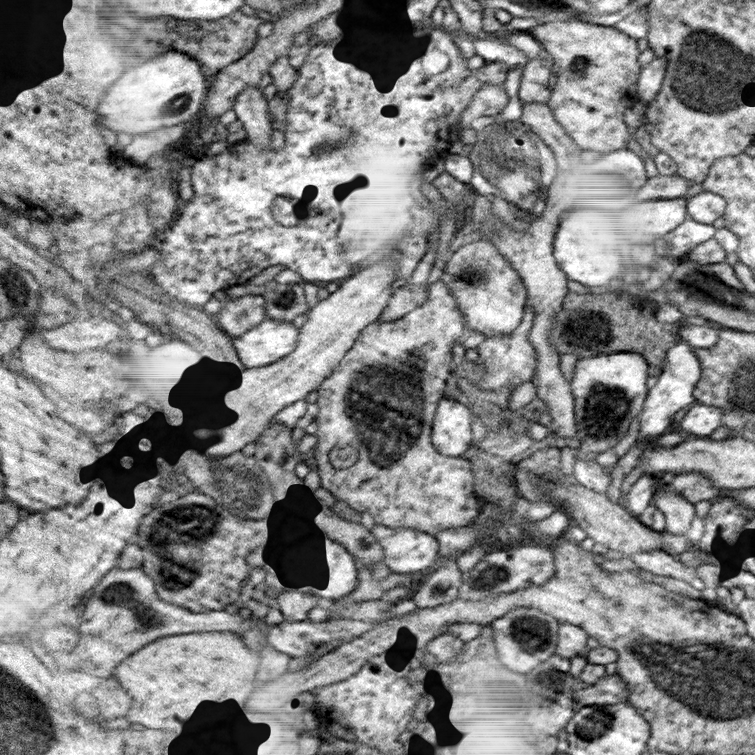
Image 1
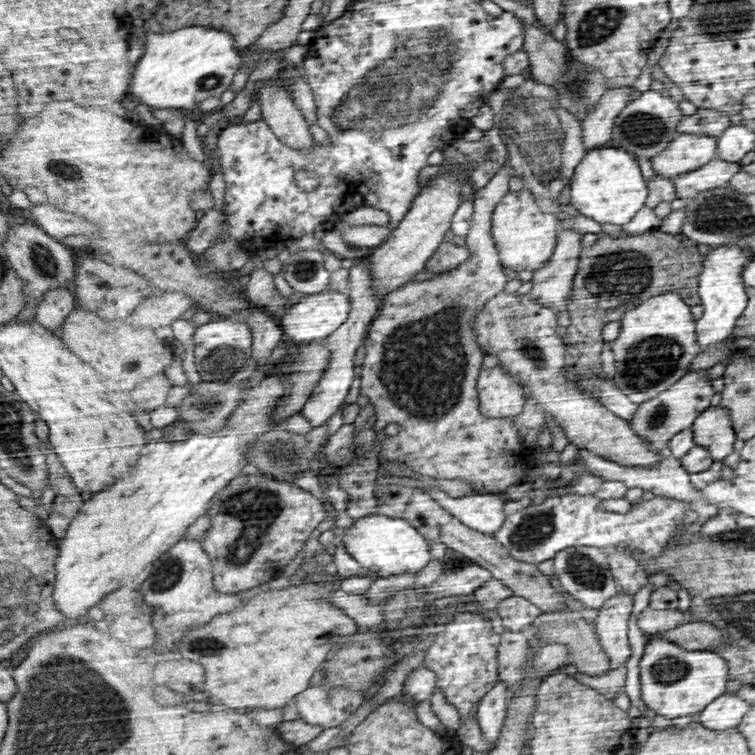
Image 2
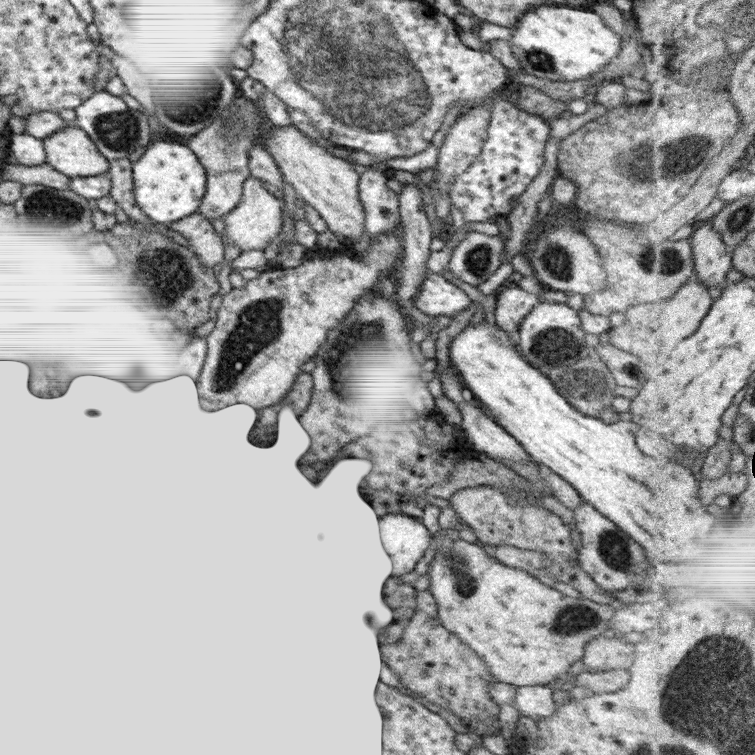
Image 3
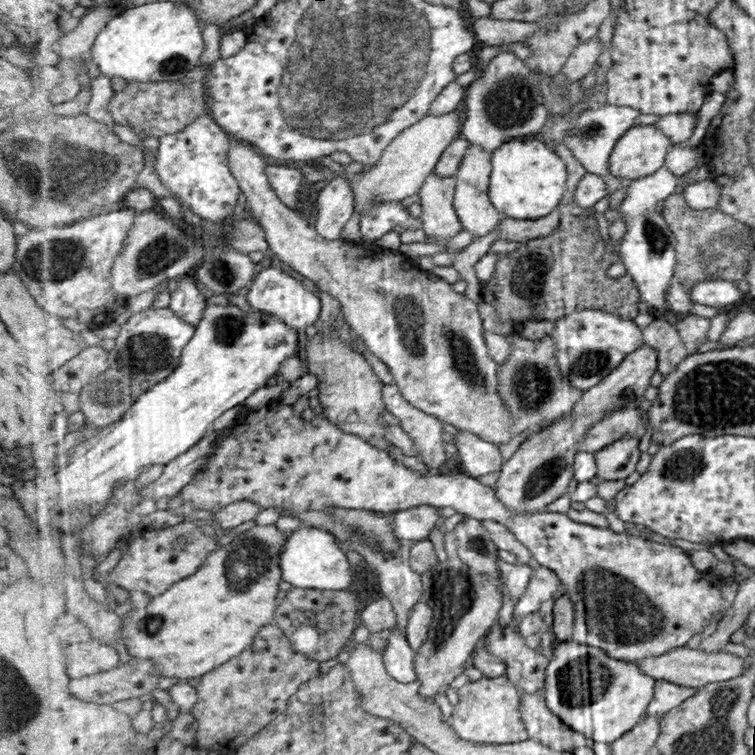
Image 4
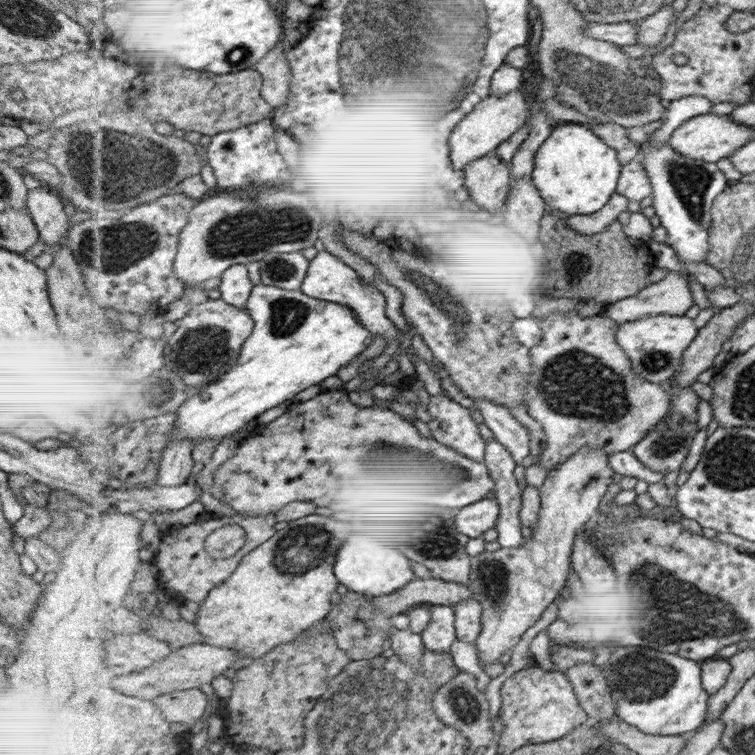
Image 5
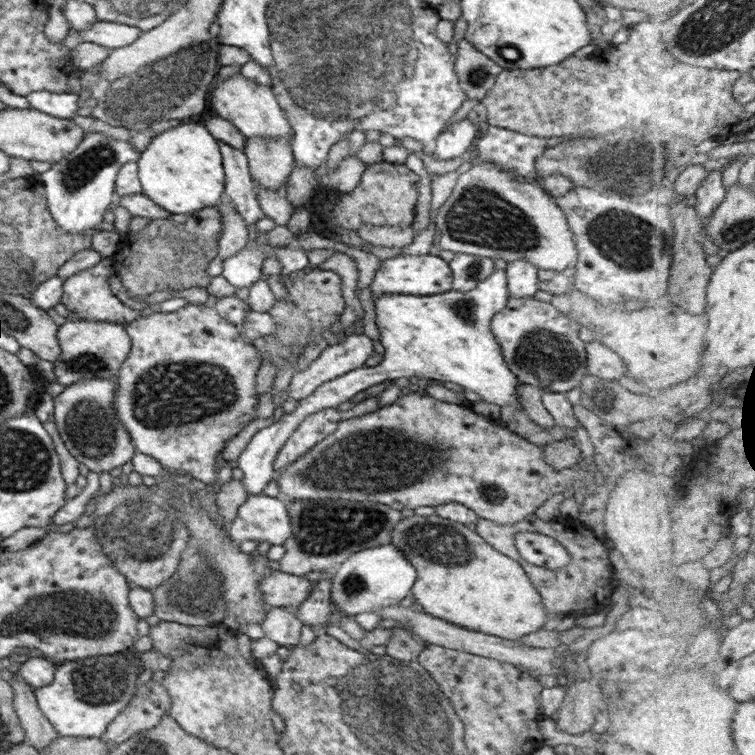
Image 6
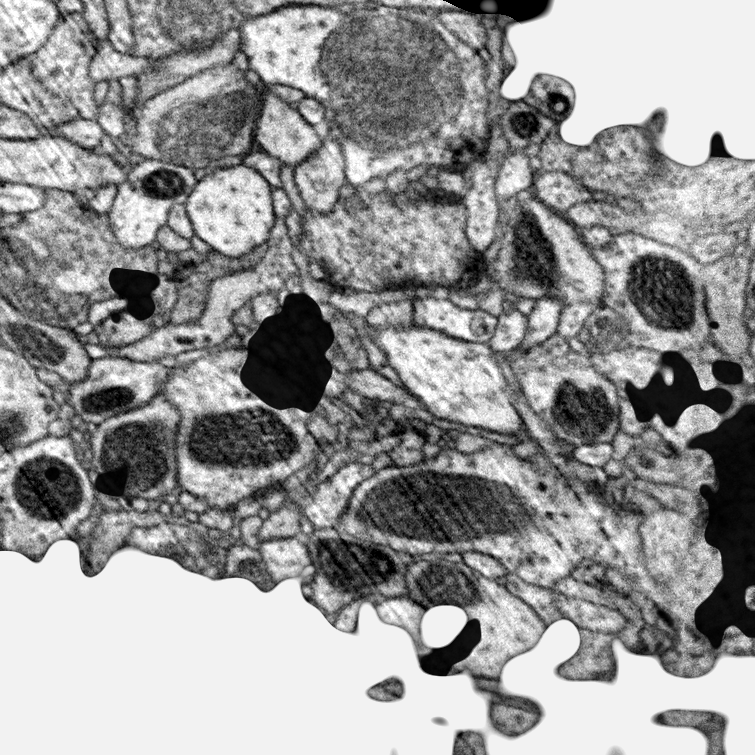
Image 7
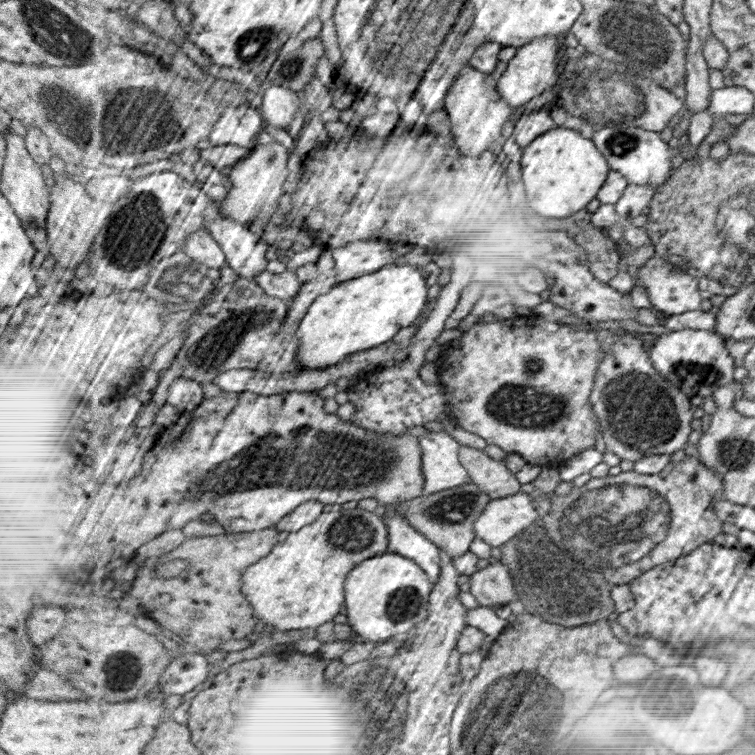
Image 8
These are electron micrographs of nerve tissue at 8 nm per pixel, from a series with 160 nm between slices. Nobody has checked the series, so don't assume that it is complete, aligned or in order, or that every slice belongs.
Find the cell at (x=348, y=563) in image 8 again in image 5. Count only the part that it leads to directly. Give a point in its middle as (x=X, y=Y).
(x=285, y=587)

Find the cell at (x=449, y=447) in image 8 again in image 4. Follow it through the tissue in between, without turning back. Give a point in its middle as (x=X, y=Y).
(x=427, y=432)

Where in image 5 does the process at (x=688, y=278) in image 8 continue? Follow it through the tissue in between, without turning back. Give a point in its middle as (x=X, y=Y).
(x=674, y=296)

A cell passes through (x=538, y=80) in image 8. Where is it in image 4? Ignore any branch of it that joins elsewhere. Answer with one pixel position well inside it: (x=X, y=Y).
(x=413, y=158)

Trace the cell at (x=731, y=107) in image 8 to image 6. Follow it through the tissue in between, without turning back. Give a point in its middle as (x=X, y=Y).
(x=62, y=105)

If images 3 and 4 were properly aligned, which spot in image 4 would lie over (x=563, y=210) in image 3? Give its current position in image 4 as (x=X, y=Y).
(x=138, y=217)

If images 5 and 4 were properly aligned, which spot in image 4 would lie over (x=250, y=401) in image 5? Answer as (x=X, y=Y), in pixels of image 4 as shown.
(x=198, y=408)

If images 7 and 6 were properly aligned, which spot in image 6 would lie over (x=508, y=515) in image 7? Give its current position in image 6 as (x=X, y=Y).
(x=476, y=464)

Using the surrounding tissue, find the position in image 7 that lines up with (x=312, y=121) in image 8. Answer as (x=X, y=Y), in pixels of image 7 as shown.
(x=489, y=171)

